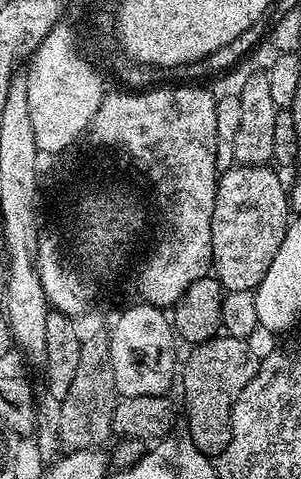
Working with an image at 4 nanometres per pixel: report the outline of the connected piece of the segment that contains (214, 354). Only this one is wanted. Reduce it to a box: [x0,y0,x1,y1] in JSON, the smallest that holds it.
[180,334,259,458]

